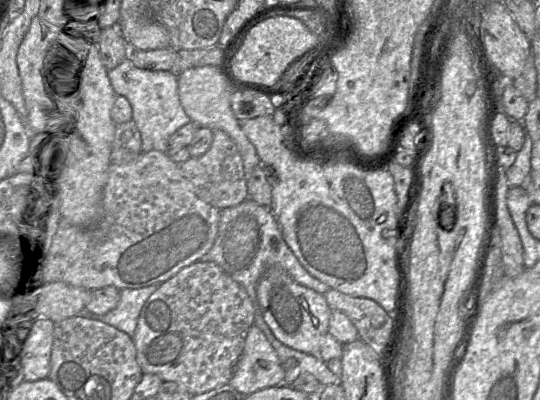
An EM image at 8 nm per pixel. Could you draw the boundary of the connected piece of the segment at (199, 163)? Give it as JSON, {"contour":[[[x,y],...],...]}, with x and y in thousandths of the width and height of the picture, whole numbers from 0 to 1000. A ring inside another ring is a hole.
{"contour":[[[407,323],[391,325],[394,355],[383,380],[369,393],[352,393],[333,420],[372,500],[404,523],[431,518],[459,498],[450,403],[437,360],[420,333]]]}

